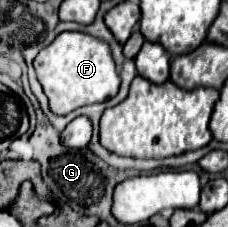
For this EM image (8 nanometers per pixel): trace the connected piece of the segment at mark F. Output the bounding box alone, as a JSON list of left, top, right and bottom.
[34,32,120,116]

